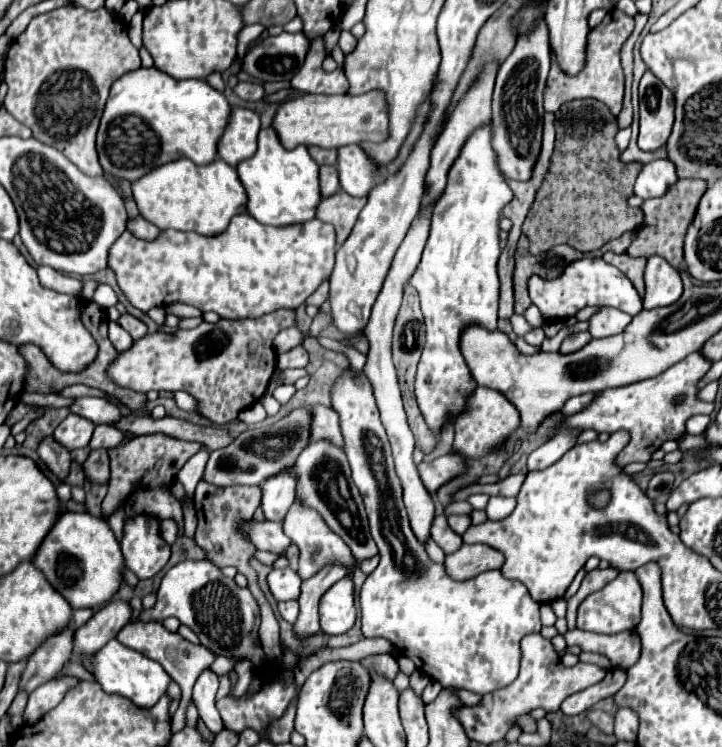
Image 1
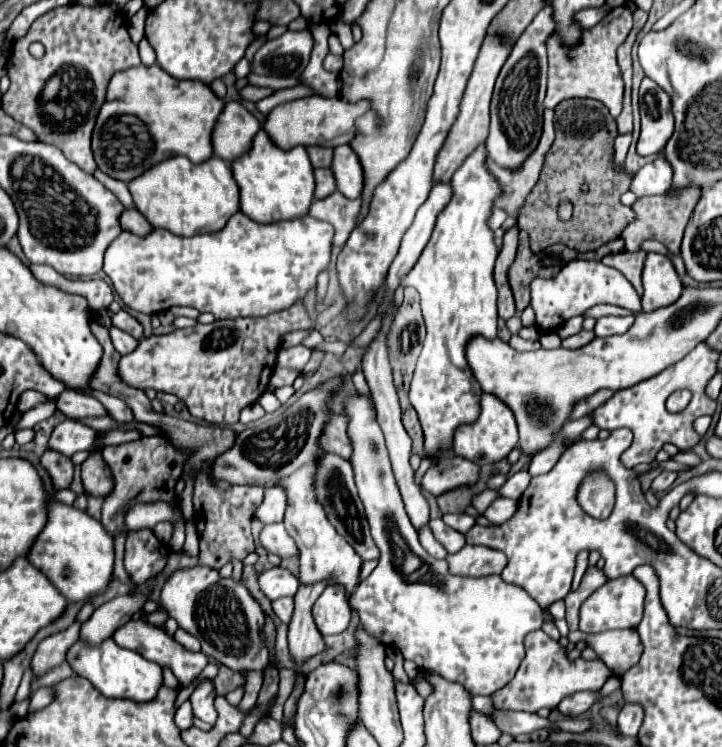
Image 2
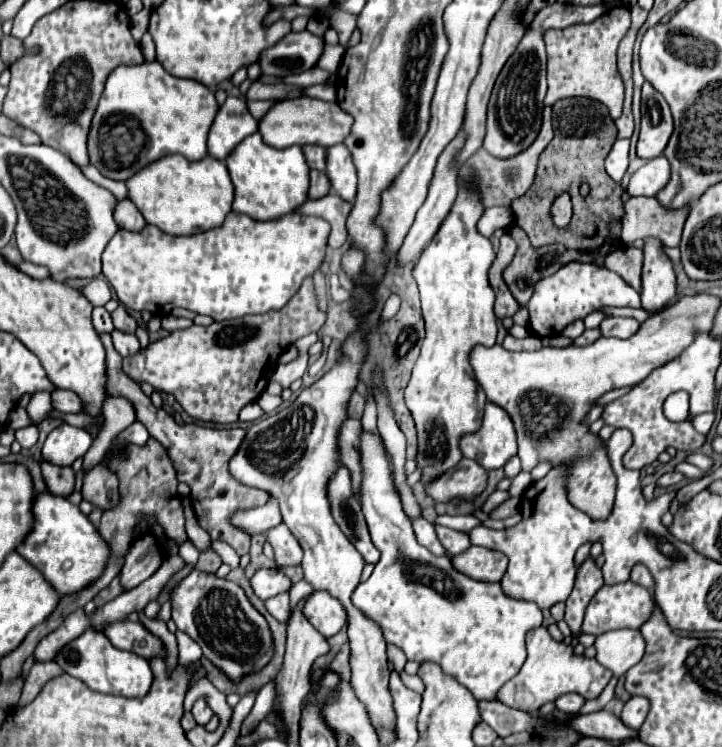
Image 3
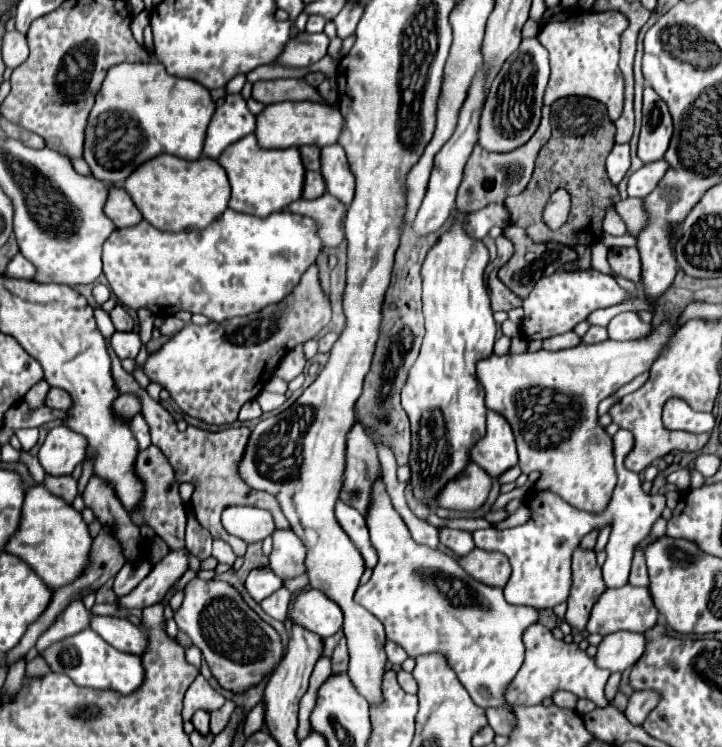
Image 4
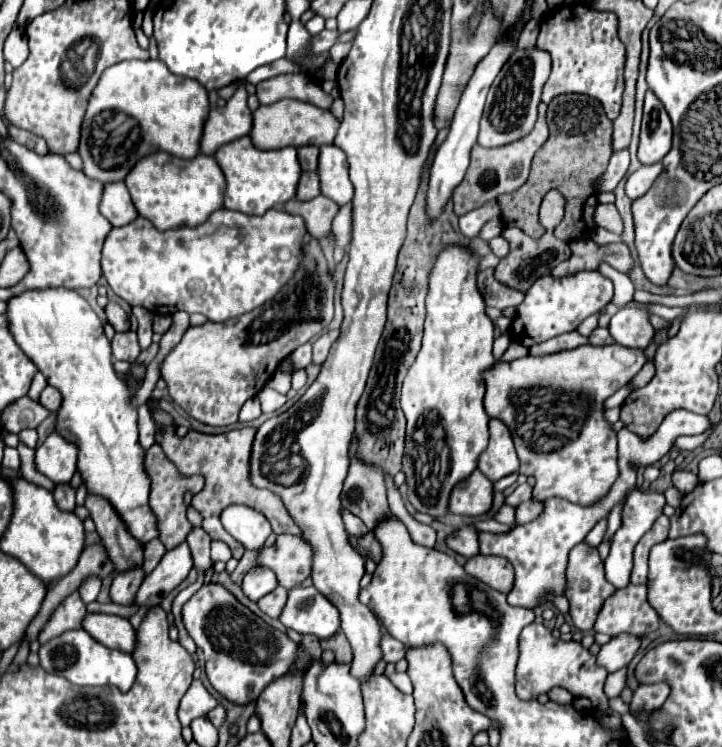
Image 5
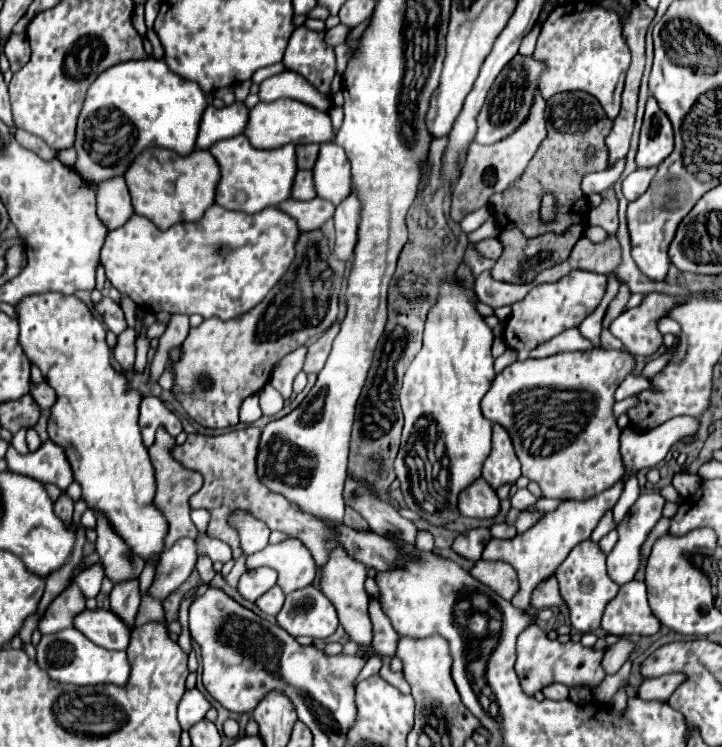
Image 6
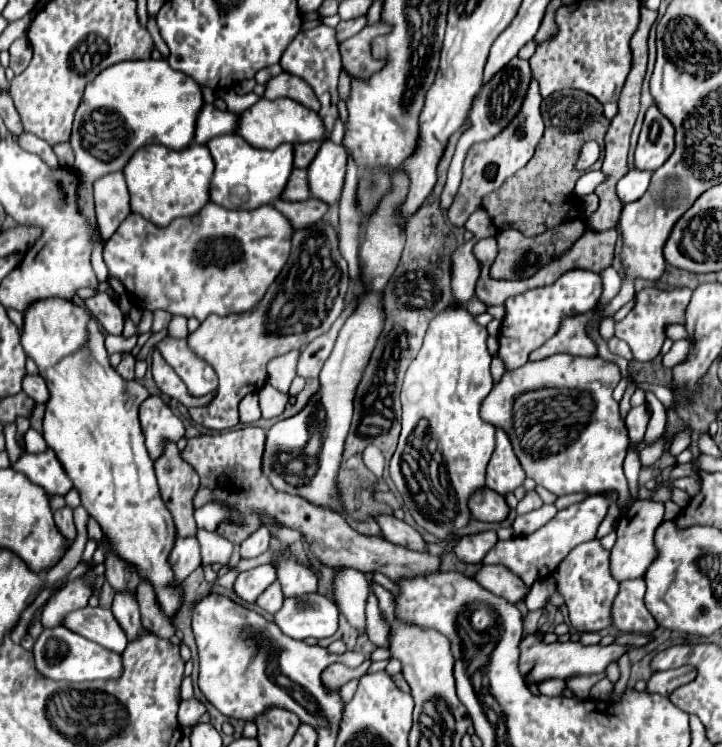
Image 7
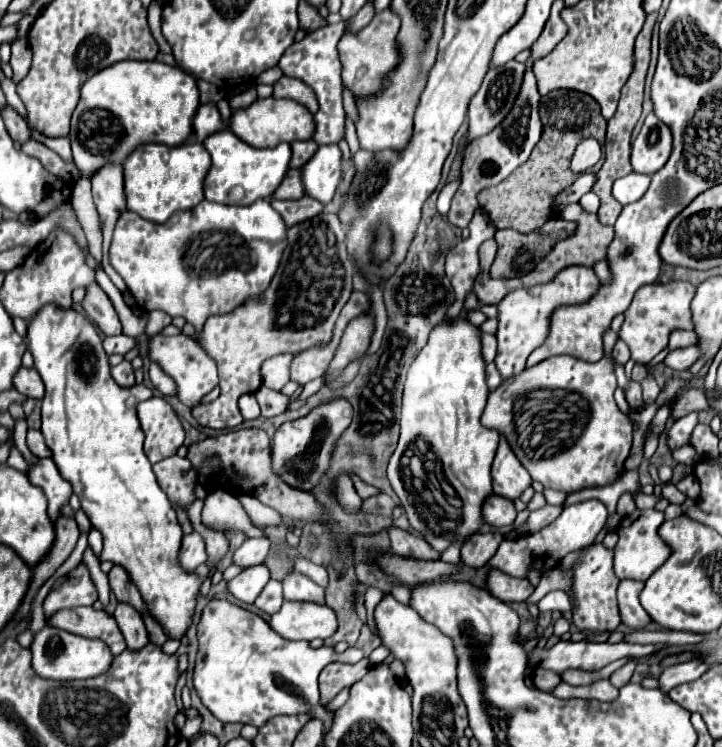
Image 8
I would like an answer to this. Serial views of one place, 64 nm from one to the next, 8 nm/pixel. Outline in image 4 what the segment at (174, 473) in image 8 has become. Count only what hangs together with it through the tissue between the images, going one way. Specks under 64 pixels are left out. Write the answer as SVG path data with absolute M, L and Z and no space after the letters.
M150 446L146 450L140 450L138 460L136 460L136 474L138 474L138 478L144 480L146 492L144 492L144 500L142 500L144 508L136 510L132 520L134 522L144 520L144 522L152 524L154 532L168 544L170 550L182 548L184 546L184 528L186 528L186 508L184 508L184 502L178 492L180 484L176 482L174 470L158 446Z

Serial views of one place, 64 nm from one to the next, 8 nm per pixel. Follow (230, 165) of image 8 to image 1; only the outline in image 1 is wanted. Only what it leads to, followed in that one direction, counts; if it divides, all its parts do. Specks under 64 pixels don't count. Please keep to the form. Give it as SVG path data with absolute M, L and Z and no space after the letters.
M264 128L258 134L258 150L250 160L242 160L236 166L238 178L246 190L246 212L260 224L288 226L312 220L316 206L322 200L318 188L318 164L310 158L306 146L286 150L272 128Z

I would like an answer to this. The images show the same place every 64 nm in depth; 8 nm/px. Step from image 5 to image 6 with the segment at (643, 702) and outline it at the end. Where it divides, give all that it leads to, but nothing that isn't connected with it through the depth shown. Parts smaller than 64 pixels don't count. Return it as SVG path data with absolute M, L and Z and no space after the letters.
M666 674L658 678L646 678L638 690L642 700L668 700L670 694L686 680L684 674Z

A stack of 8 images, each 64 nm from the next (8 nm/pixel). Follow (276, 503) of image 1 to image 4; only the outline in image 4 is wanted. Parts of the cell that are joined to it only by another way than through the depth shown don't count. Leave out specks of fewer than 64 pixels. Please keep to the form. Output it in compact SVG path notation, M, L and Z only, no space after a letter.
M252 506L226 508L226 512L222 512L222 524L228 534L242 538L246 544L262 542L276 530L270 512Z

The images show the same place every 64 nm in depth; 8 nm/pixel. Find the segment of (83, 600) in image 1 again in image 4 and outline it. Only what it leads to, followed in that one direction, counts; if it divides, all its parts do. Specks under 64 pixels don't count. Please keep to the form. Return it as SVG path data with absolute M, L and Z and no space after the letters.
M30 486L26 488L18 532L10 536L4 550L30 564L30 568L34 568L34 572L44 580L48 588L60 588L84 572L90 544L92 538L80 512L76 512L62 498L52 496L44 486Z

